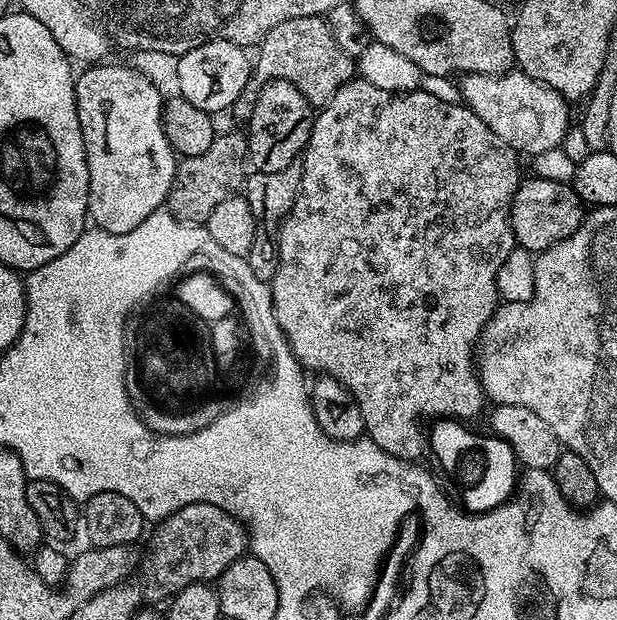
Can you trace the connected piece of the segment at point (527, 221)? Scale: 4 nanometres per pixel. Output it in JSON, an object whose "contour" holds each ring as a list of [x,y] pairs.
{"contour":[[[544,176],[538,177],[537,180],[525,179],[514,194],[512,232],[519,247],[531,254],[539,254],[550,246],[570,238],[574,230],[578,230],[585,215],[586,205],[571,183],[547,180]]]}

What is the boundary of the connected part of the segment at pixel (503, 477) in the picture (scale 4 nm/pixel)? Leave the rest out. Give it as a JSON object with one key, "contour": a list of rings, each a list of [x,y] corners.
{"contour":[[[440,418],[431,425],[430,428],[430,452],[436,455],[436,460],[440,463],[440,468],[456,483],[456,488],[460,491],[460,500],[472,514],[489,512],[494,510],[499,504],[504,504],[511,500],[518,487],[518,461],[516,454],[507,441],[495,434],[483,436],[480,432],[471,432],[467,423],[455,418]]]}

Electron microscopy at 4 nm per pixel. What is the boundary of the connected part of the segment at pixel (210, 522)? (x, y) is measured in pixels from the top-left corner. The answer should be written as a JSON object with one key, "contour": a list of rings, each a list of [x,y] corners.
{"contour":[[[185,502],[177,512],[172,512],[167,516],[168,513],[155,525],[156,533],[148,544],[148,553],[145,556],[143,553],[139,561],[138,576],[140,572],[142,583],[149,584],[152,588],[165,588],[168,594],[175,594],[191,584],[206,584],[219,580],[226,566],[230,566],[230,562],[245,555],[246,533],[243,524],[218,506]]]}

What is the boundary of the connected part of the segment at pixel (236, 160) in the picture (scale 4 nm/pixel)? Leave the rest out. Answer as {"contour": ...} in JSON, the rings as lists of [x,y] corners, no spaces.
{"contour":[[[221,131],[202,154],[183,157],[176,166],[174,182],[166,201],[167,210],[185,224],[203,225],[210,218],[210,210],[214,210],[222,198],[233,195],[236,164],[245,163],[247,150],[248,137],[243,131]]]}

